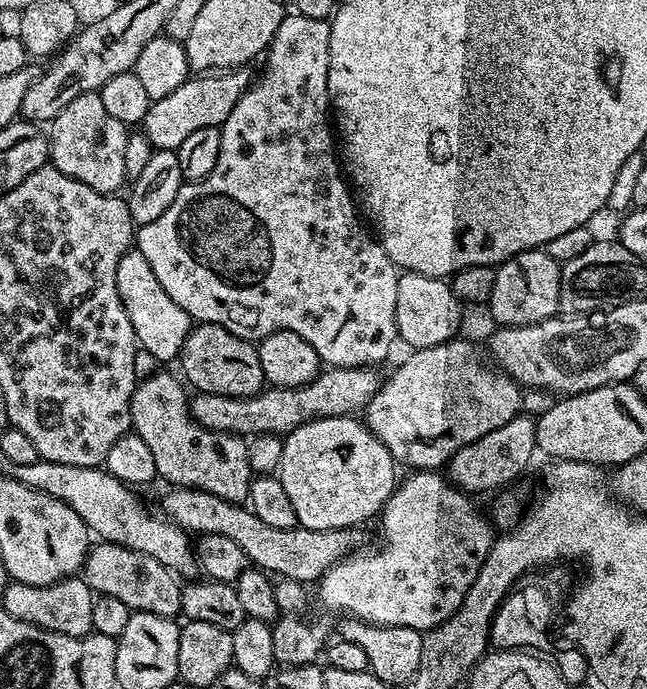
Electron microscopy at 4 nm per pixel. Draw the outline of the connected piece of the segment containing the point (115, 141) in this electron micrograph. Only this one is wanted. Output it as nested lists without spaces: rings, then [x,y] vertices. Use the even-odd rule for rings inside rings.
[[[99,92],[78,94],[50,122],[48,151],[51,167],[105,194],[119,193],[126,184],[126,142],[129,129],[106,111]]]

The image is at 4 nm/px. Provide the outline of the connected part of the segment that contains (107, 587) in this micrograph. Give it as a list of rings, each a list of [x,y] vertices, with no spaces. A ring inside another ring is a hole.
[[[107,542],[93,543],[84,557],[82,578],[92,587],[93,593],[122,598],[122,602],[126,602],[126,606],[133,612],[149,612],[173,618],[180,616],[181,581],[169,568],[162,566],[158,558],[150,558],[150,554]]]

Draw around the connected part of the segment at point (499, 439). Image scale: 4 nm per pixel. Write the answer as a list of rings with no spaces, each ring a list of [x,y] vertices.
[[[518,414],[506,426],[498,426],[498,430],[490,430],[490,434],[462,446],[448,461],[446,475],[457,488],[469,494],[488,492],[491,488],[500,490],[527,470],[532,455],[536,456],[537,452],[536,420],[527,414]]]

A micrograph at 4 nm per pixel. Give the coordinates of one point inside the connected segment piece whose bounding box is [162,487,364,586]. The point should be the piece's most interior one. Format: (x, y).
(301, 555)

